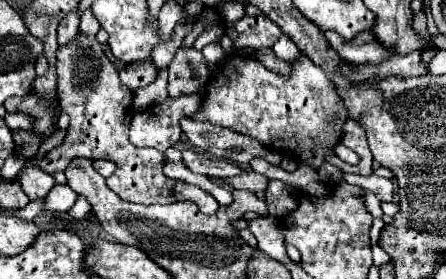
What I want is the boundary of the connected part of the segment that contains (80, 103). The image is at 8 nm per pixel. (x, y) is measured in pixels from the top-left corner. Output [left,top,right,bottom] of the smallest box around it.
[38,32,220,214]

